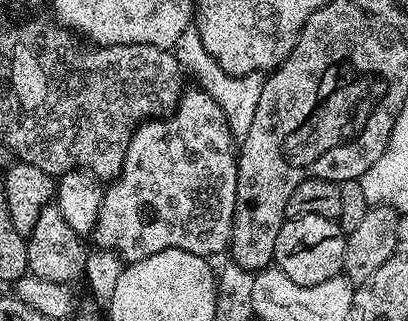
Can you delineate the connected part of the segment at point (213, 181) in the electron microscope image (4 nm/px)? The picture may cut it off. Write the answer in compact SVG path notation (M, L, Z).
M189 87L181 94L181 102L172 113L160 118L142 121L133 133L131 143L127 147L127 155L123 159L121 174L112 178L108 182L107 188L101 194L101 206L99 207L99 219L97 226L91 234L92 240L97 240L96 248L101 251L116 253L122 262L138 261L147 259L147 255L155 255L155 251L167 251L168 249L178 249L179 251L191 251L195 255L206 259L213 259L216 253L224 254L229 248L231 239L231 227L233 226L233 216L235 215L235 195L237 194L237 154L235 148L235 138L233 132L229 130L227 119L215 103L200 87Z

